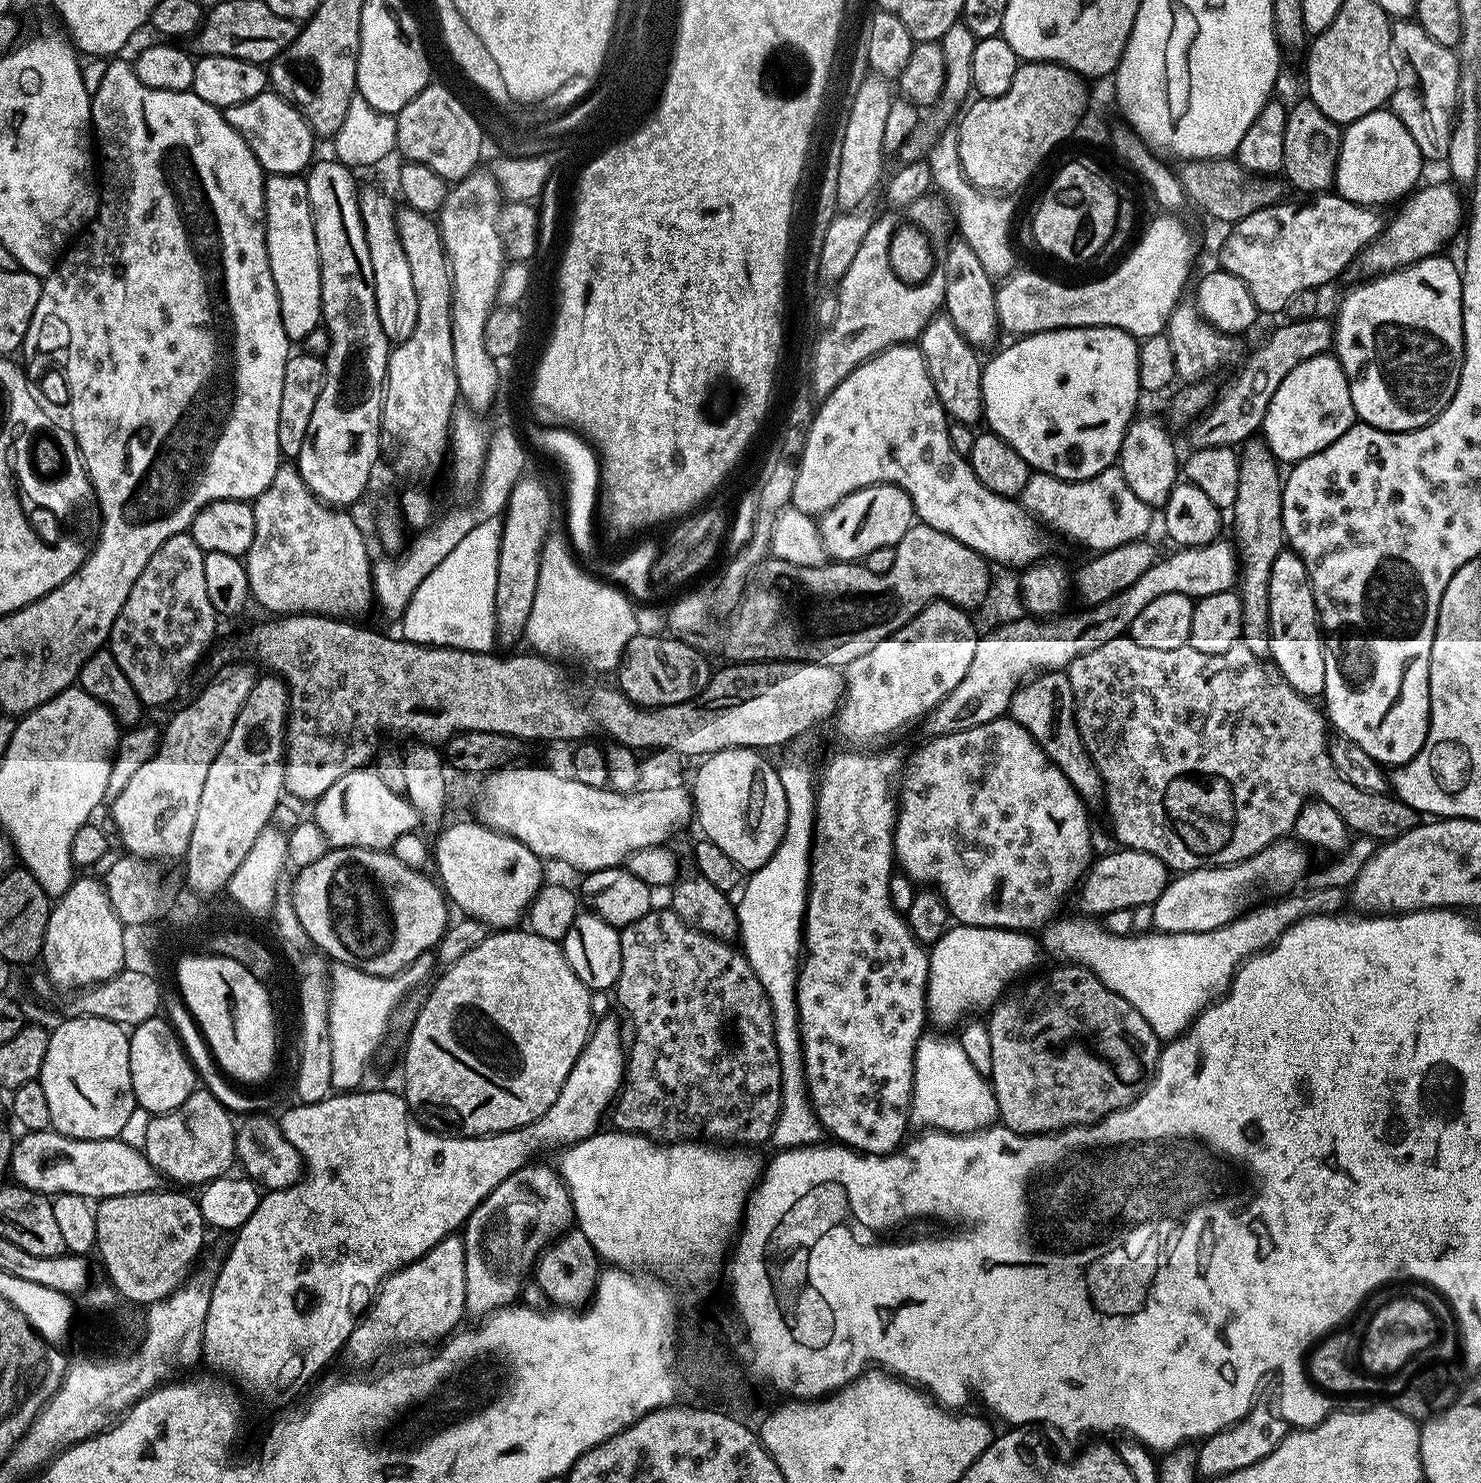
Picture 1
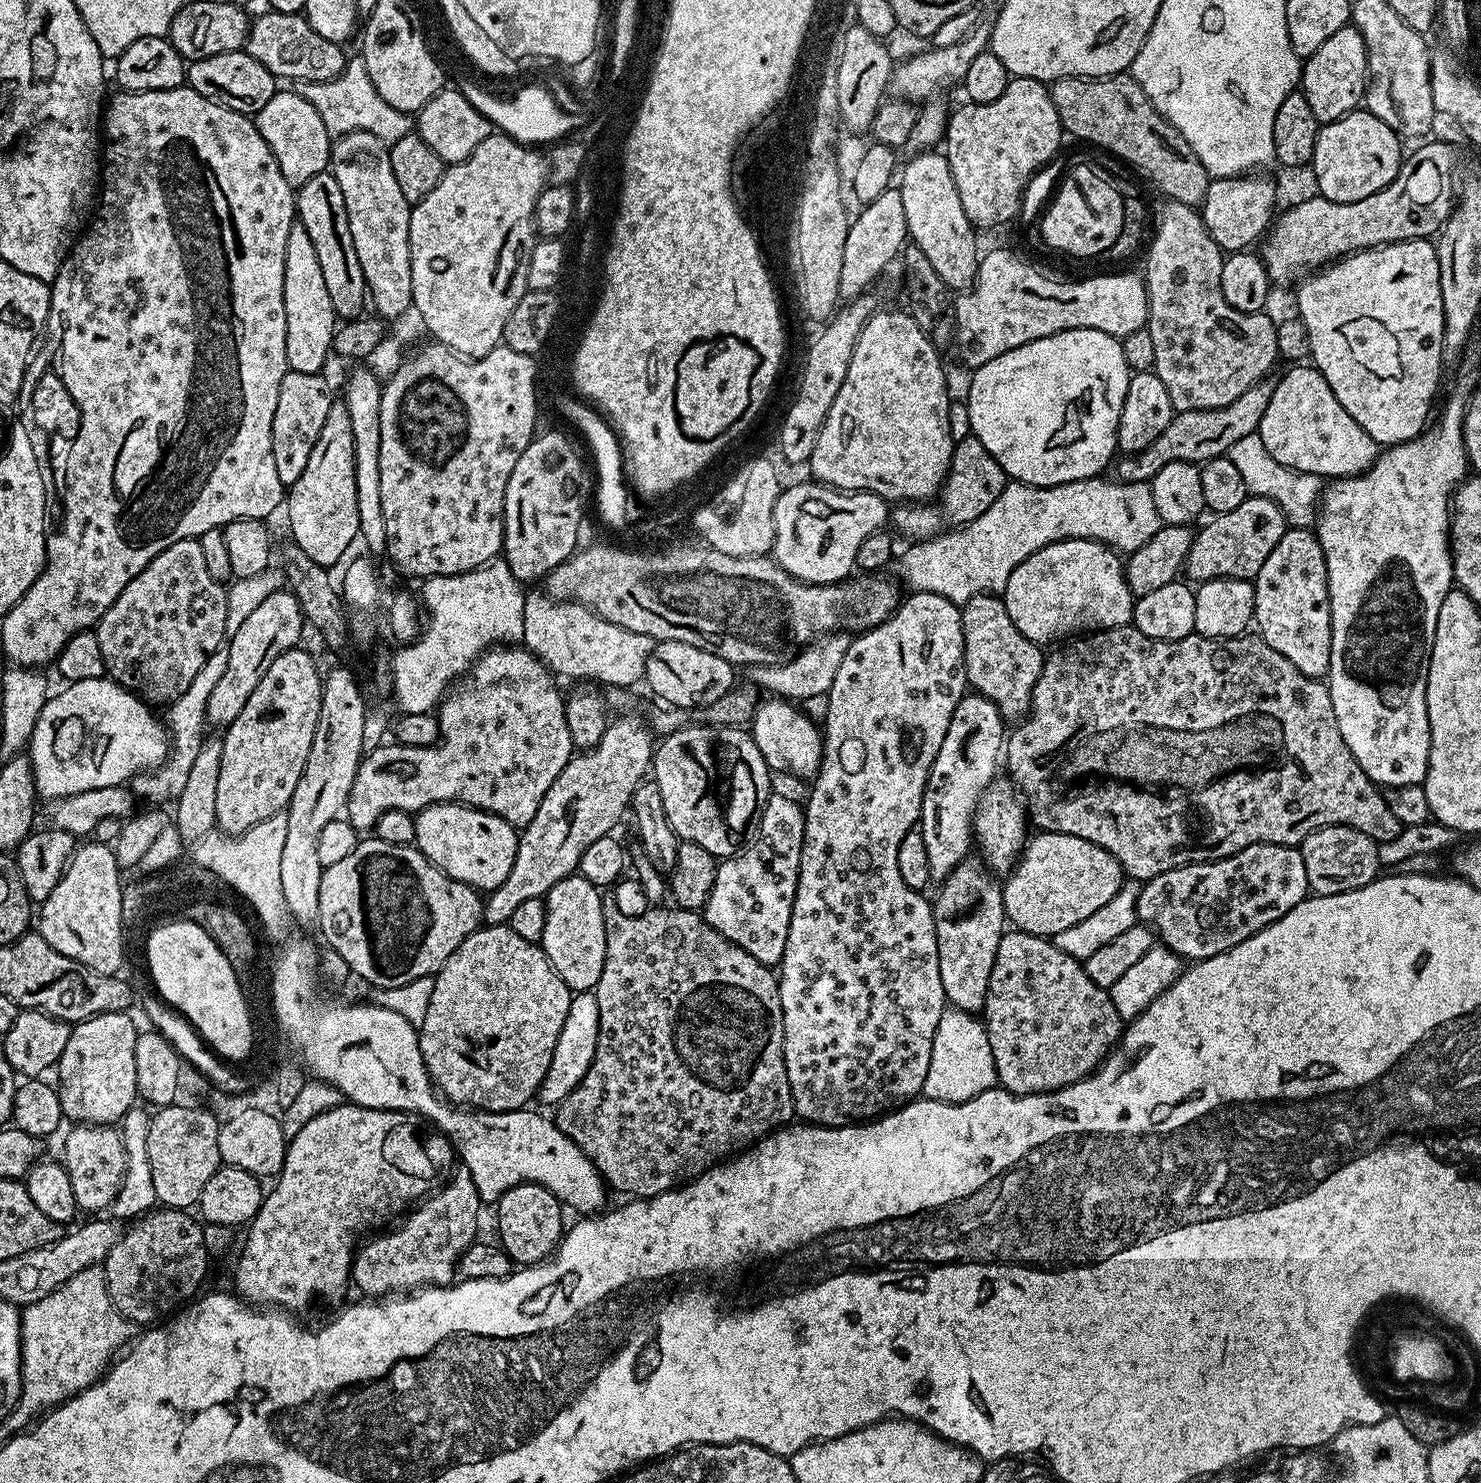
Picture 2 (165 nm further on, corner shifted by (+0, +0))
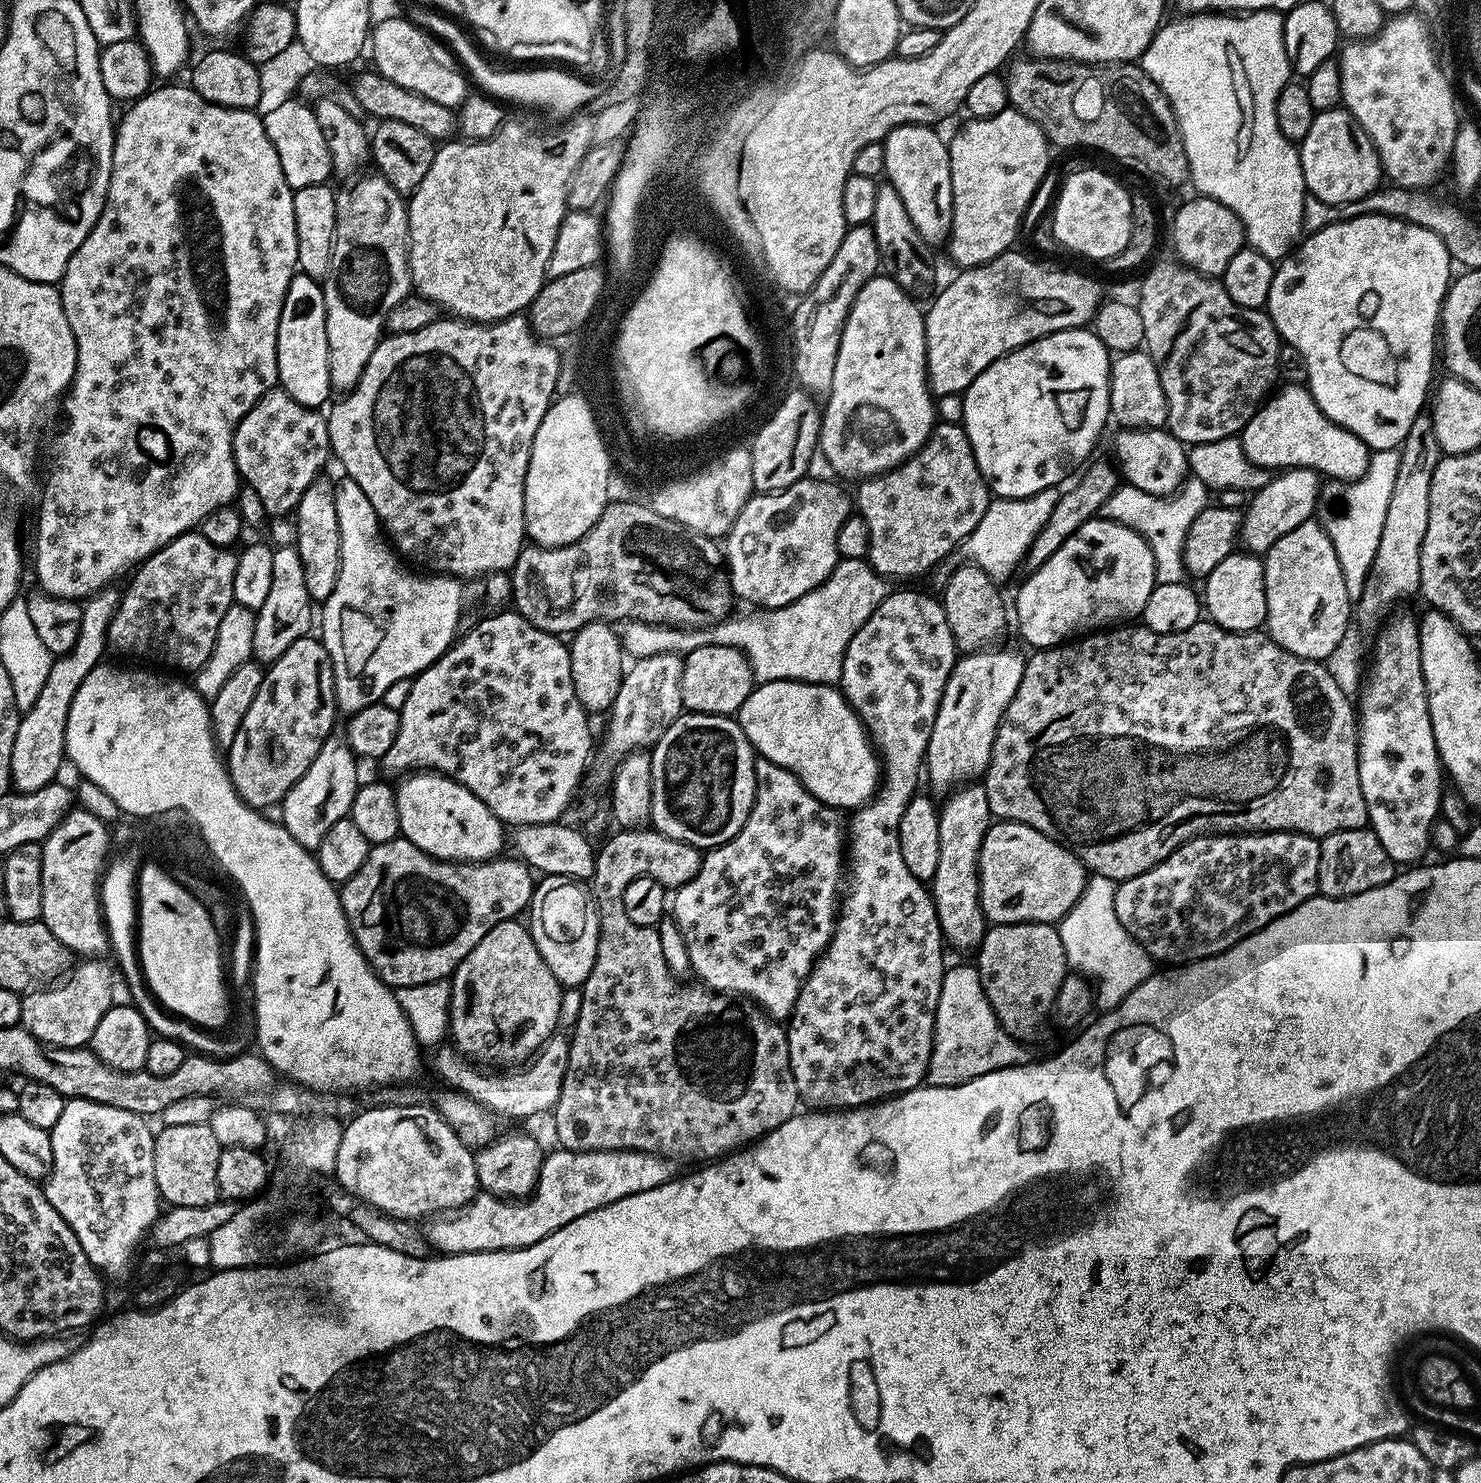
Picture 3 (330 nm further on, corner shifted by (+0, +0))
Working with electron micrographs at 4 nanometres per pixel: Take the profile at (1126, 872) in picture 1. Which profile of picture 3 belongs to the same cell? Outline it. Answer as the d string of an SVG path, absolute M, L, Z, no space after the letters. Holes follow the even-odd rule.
M1012 820L996 822L991 825L981 842L980 860L979 860L979 879L980 879L980 906L984 912L986 921L992 924L1051 924L1064 919L1064 916L1078 902L1080 896L1085 895L1088 886L1089 873L1086 871L1084 864L1074 855L1069 848L1062 846L1058 841L1052 840L1046 834L1034 830L1025 824L1016 824Z

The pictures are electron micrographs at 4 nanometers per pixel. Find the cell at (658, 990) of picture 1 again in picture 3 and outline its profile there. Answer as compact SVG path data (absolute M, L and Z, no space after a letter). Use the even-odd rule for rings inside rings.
M616 830L604 842L604 845L599 845L596 853L596 873L592 875L590 881L592 899L596 902L596 913L600 919L596 961L579 993L581 994L580 1013L576 1016L576 1029L570 1032L568 1069L554 1109L556 1136L560 1139L559 1147L569 1148L575 1152L649 1152L655 1156L666 1156L677 1162L683 1160L715 1162L749 1144L756 1143L760 1137L774 1131L778 1126L782 1126L782 1122L797 1115L801 1099L797 1082L794 1080L793 1068L790 1066L789 1050L784 1050L788 1033L783 1023L773 1020L760 1005L752 1003L747 998L733 996L726 992L714 992L703 986L680 988L681 981L672 975L662 956L657 929L638 926L626 918L622 906L622 894L626 894L626 886L630 886L634 878L643 876L654 878L666 890L681 888L683 884L690 882L690 878L694 878L694 874L698 874L704 861L701 849L690 846L686 842L678 842L655 830Z

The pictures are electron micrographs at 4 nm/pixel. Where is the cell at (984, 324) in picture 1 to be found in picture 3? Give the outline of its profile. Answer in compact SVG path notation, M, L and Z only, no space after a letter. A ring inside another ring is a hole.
M903 124L897 128L891 128L887 136L884 137L882 143L884 145L884 176L887 183L893 184L898 190L898 194L902 198L902 202L906 205L906 214L910 214L910 222L914 222L914 226L918 230L918 234L922 234L922 238L929 246L943 245L948 237L952 234L952 179L950 178L950 154L948 153L948 144L942 137L936 133L935 127L926 124Z

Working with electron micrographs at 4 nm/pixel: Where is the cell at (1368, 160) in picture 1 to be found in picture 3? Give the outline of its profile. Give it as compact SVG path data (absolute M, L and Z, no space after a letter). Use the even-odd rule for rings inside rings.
M1343 107L1317 112L1310 122L1310 134L1299 141L1298 151L1305 189L1324 203L1339 206L1358 202L1381 187L1385 179L1374 142Z

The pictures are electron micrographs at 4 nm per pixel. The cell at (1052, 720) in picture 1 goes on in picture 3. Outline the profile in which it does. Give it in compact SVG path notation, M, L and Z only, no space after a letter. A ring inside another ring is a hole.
M960 562L960 565L948 576L948 581L944 584L944 596L942 603L946 622L950 622L950 634L954 638L957 649L960 650L979 650L989 647L1004 632L1008 620L1010 624L1010 612L1004 609L1004 600L1000 597L997 581L993 580L990 574L980 569L976 564L969 562Z

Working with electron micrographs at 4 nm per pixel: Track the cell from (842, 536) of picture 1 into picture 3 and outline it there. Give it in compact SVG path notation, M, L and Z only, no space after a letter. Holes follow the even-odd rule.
M805 478L794 482L789 488L783 488L780 492L769 492L767 494L753 494L746 502L746 506L742 508L738 514L738 518L734 522L734 526L728 531L727 536L722 540L722 551L726 561L728 570L728 583L732 585L733 597L749 600L749 605L759 606L761 609L781 608L790 602L794 602L798 598L802 598L802 594L806 594L810 590L814 590L820 584L826 583L830 578L832 571L836 569L836 565L840 563L840 555L838 554L838 530L842 530L842 522L846 522L850 513L853 511L854 504L848 496L840 488L835 488L832 484L827 484L824 480L812 480L813 478Z

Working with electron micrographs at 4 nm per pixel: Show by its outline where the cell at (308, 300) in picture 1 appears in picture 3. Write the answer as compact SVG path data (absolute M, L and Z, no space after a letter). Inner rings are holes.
M303 274L292 277L286 290L286 298L282 302L282 314L278 318L278 384L298 402L307 408L323 409L329 403L328 395L334 392L330 382L330 366L328 365L328 343L326 342L326 302L321 281Z

